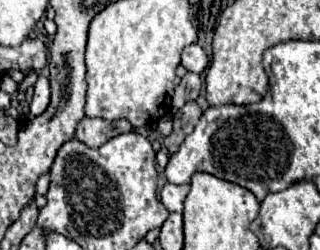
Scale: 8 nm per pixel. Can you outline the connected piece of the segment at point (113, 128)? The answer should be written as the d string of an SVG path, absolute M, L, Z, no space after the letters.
M82 118L82 122L76 128L76 138L90 148L98 148L122 132L142 132L142 130L134 128L126 120L106 122L102 118Z

